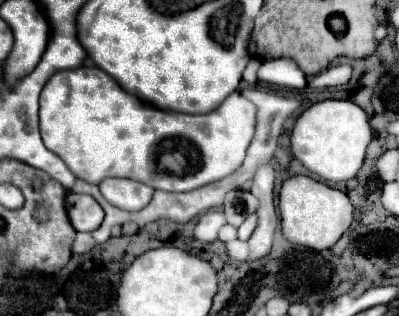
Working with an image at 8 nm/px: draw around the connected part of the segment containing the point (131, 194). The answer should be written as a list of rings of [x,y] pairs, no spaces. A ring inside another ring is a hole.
[[[108,178],[100,182],[100,192],[112,206],[126,212],[136,212],[150,202],[154,188],[126,178]]]

